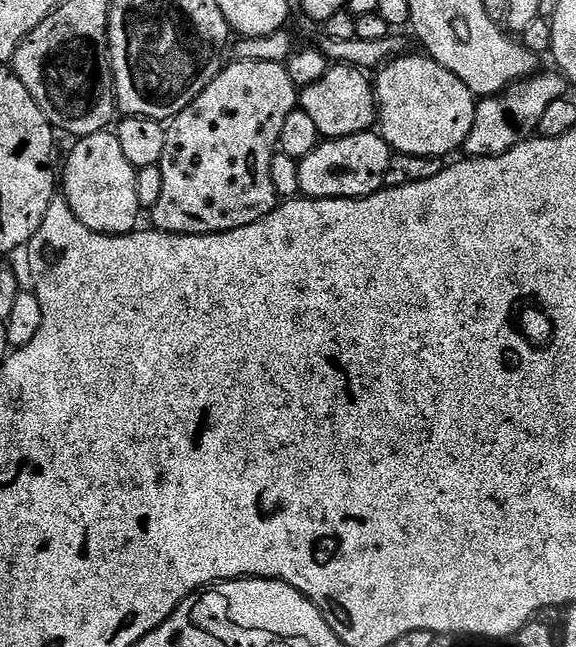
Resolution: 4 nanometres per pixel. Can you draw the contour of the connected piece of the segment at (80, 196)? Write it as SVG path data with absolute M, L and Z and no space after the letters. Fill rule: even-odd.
M115 131L81 136L75 141L72 153L62 168L62 196L70 210L90 230L103 236L127 236L137 231L142 215L136 185L137 168L126 162L122 146L118 146Z

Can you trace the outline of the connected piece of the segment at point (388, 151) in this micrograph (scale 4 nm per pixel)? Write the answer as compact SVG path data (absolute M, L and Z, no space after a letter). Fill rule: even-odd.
M369 130L353 136L343 136L337 140L325 139L304 160L299 161L298 182L301 193L313 200L358 200L362 196L373 196L384 188L386 166L390 166L393 156L392 147L384 141L383 136Z

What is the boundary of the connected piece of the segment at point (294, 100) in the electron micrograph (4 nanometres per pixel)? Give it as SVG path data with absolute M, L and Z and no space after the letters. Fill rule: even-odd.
M237 60L225 63L221 72L182 110L178 115L172 117L166 128L166 150L162 150L162 158L159 168L162 170L162 195L158 203L150 209L152 216L151 227L158 232L169 232L170 234L182 234L183 236L205 236L206 234L218 234L238 230L242 226L250 226L250 222L258 222L266 218L278 207L278 197L274 190L274 182L270 182L270 162L276 156L280 147L280 135L286 118L298 106L298 89L290 78L287 67L278 62L254 62L253 60Z

